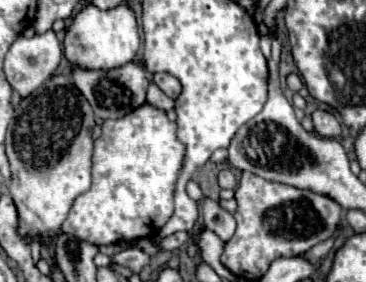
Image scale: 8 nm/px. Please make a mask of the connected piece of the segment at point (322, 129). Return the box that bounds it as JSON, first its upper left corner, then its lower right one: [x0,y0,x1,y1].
[312,110,340,138]

